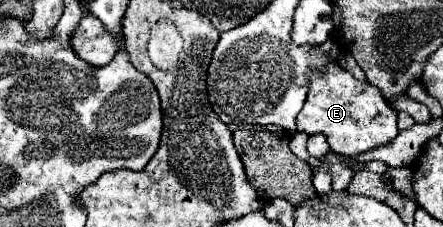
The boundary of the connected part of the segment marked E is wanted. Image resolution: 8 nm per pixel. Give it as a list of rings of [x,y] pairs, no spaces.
[[[327,63],[323,71],[311,71],[307,101],[297,115],[297,131],[307,135],[323,133],[331,151],[339,155],[359,155],[371,151],[387,145],[399,133],[397,111],[391,109],[381,91],[367,81],[357,81],[337,63]]]

